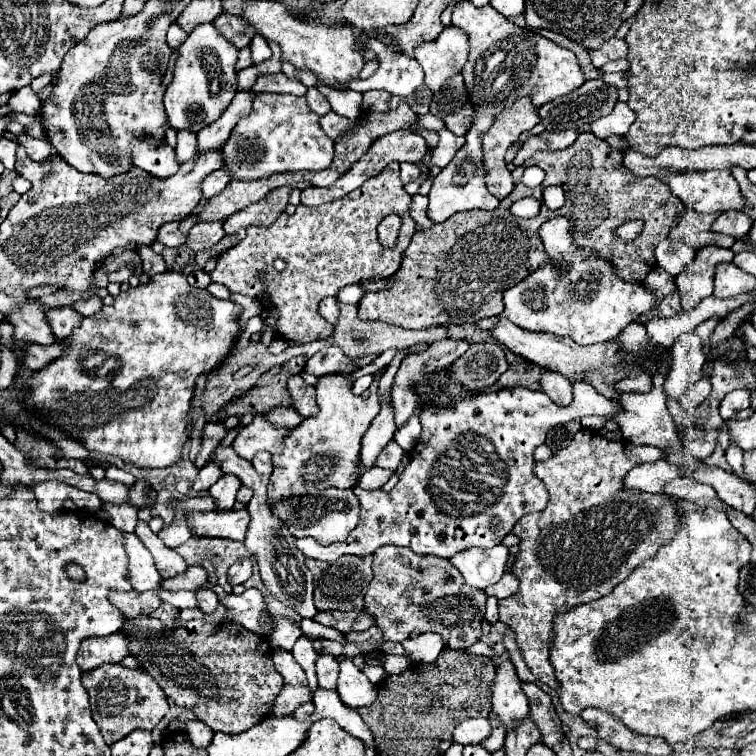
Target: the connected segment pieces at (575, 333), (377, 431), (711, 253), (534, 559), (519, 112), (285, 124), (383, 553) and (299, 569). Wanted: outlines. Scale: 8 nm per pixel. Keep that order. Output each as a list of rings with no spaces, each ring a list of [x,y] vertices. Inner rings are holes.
[[[555,217],[543,223],[543,227],[539,227],[539,237],[549,255],[549,263],[505,291],[503,313],[479,321],[479,329],[489,329],[499,319],[509,319],[527,331],[557,333],[571,337],[579,345],[593,345],[611,341],[633,321],[635,315],[647,315],[655,307],[657,297],[653,291],[639,283],[625,283],[615,277],[615,267],[609,259],[603,259],[587,247],[575,245],[565,217]],[[561,263],[567,263],[567,269],[561,271]]]
[[[389,397],[389,399],[381,401],[379,415],[371,421],[371,427],[363,435],[363,441],[361,441],[361,471],[367,471],[367,469],[373,467],[377,455],[393,439],[395,429],[397,427],[395,427],[391,397]]]
[[[703,247],[697,251],[695,259],[675,279],[677,291],[681,293],[683,311],[691,311],[701,299],[713,293],[715,267],[719,263],[731,261],[733,257],[735,255],[731,249],[721,249],[721,247]]]
[[[581,429],[579,433],[575,433],[575,437],[573,437],[573,441],[571,441],[569,447],[565,447],[565,449],[559,451],[559,453],[555,453],[555,455],[553,455],[549,461],[545,461],[545,463],[535,463],[535,475],[543,481],[543,485],[545,485],[547,491],[549,491],[549,505],[547,505],[547,509],[541,511],[541,513],[529,513],[529,515],[525,515],[525,517],[521,517],[521,519],[517,521],[515,529],[513,529],[513,533],[521,539],[521,545],[519,545],[521,551],[515,555],[515,563],[513,563],[513,575],[519,579],[521,585],[519,585],[519,591],[517,591],[515,595],[511,595],[511,597],[499,601],[499,621],[505,623],[505,625],[509,625],[509,627],[513,629],[515,639],[517,639],[517,645],[519,645],[523,657],[525,657],[527,667],[531,669],[533,675],[539,677],[539,681],[541,681],[543,685],[547,685],[547,687],[551,687],[551,689],[557,689],[557,687],[559,687],[559,681],[555,679],[553,667],[551,667],[551,663],[549,663],[549,651],[551,651],[551,645],[553,645],[553,639],[555,639],[555,637],[553,637],[553,615],[555,615],[555,613],[565,613],[565,611],[571,609],[571,607],[577,607],[577,605],[595,601],[595,599],[599,599],[599,597],[605,597],[607,593],[611,593],[611,591],[619,585],[619,581],[625,581],[625,579],[631,575],[631,571],[633,571],[635,567],[639,567],[643,561],[655,557],[655,553],[675,537],[675,531],[679,529],[679,523],[677,523],[677,521],[679,521],[679,515],[677,515],[677,509],[675,509],[677,499],[671,497],[671,495],[667,495],[667,493],[653,495],[653,493],[643,493],[643,491],[631,491],[631,489],[625,489],[625,485],[623,485],[623,479],[625,479],[627,471],[631,471],[633,467],[637,467],[637,465],[641,465],[641,463],[659,461],[659,459],[663,459],[663,457],[665,457],[665,455],[663,455],[663,451],[661,451],[659,447],[651,447],[651,445],[633,445],[633,443],[627,443],[627,441],[609,441],[609,439],[601,437],[601,435],[595,433],[595,431]]]
[[[519,97],[511,107],[507,107],[503,113],[499,113],[493,121],[493,125],[489,127],[487,133],[481,133],[481,143],[483,143],[483,169],[485,169],[485,183],[487,189],[491,191],[493,197],[497,197],[499,201],[503,201],[507,195],[511,195],[511,191],[515,189],[515,181],[511,177],[511,171],[507,169],[505,163],[505,151],[507,147],[511,147],[519,135],[523,131],[531,131],[537,123],[539,123],[539,113],[537,107],[531,103],[531,97]]]
[[[257,93],[251,113],[235,125],[223,147],[225,165],[231,169],[233,179],[255,181],[275,173],[327,169],[333,159],[333,143],[323,135],[319,119],[321,117],[309,109],[305,97]]]
[[[383,545],[373,555],[373,579],[365,595],[365,611],[375,617],[375,625],[383,631],[387,641],[399,643],[407,639],[413,631],[415,633],[435,631],[443,637],[443,643],[449,649],[467,649],[481,637],[485,601],[487,593],[483,589],[467,587],[459,569],[449,559],[435,555],[415,555],[405,547],[393,547],[393,545]]]
[[[217,447],[217,455],[213,459],[215,463],[221,465],[223,473],[233,473],[241,479],[243,485],[247,485],[249,489],[253,489],[253,497],[251,501],[247,503],[247,509],[249,509],[249,515],[251,515],[251,523],[249,523],[249,531],[247,531],[247,549],[251,555],[255,555],[257,559],[257,565],[259,565],[259,571],[261,571],[261,581],[263,585],[269,589],[269,593],[279,599],[283,605],[295,609],[301,617],[309,617],[313,619],[317,609],[313,605],[313,575],[311,571],[307,569],[305,565],[305,557],[303,553],[295,547],[293,541],[289,539],[295,539],[285,523],[281,519],[275,519],[269,511],[269,505],[267,505],[267,485],[269,485],[269,475],[259,475],[251,463],[247,463],[247,459],[239,459],[239,455],[235,455],[235,449],[233,447]]]

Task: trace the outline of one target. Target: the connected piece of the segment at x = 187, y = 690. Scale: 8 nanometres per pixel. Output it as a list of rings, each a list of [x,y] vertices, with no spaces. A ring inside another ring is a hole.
[[[141,615],[137,619],[127,619],[121,631],[129,637],[133,657],[141,661],[141,669],[145,669],[159,683],[169,699],[173,699],[179,707],[191,709],[197,719],[211,727],[213,733],[221,731],[227,735],[235,735],[261,723],[271,713],[271,707],[283,687],[283,677],[275,671],[271,661],[271,645],[267,637],[255,635],[241,625],[213,625],[201,619],[193,619],[167,635],[165,625],[159,619]]]

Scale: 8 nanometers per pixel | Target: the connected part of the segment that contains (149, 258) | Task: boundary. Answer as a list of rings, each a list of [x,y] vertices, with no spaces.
[[[139,245],[137,253],[141,255],[141,259],[143,259],[143,271],[149,277],[153,277],[153,275],[157,275],[157,273],[161,273],[161,271],[167,269],[163,255],[157,255],[149,245]]]

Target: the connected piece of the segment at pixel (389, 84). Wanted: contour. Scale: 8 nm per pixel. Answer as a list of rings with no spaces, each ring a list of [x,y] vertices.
[[[371,41],[371,49],[375,49],[377,55],[381,55],[379,69],[367,79],[367,81],[355,81],[355,83],[345,83],[345,89],[353,91],[369,91],[369,89],[385,89],[393,95],[407,97],[413,93],[417,87],[423,85],[423,69],[419,63],[403,53],[391,53],[383,43]]]

